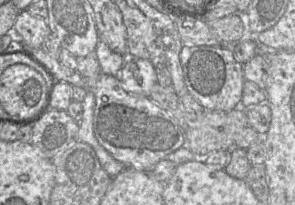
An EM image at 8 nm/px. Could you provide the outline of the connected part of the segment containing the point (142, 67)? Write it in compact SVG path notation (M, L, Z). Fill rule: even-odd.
M125 54L120 72L115 76L131 94L148 97L153 86L158 83L153 65L145 59Z

